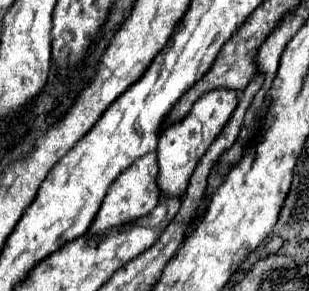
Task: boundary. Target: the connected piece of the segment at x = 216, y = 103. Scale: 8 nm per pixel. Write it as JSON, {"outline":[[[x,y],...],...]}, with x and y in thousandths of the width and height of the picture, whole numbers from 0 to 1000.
{"outline":[[[706,302],[699,316],[673,316],[647,344],[634,344],[634,357],[621,364],[621,385],[595,412],[583,412],[583,419],[544,433],[531,454],[518,454],[505,529],[511,529],[511,570],[518,570],[511,632],[518,632],[518,653],[531,674],[576,674],[576,667],[602,660],[608,619],[615,619],[634,564],[647,557],[647,536],[660,536],[660,522],[718,454],[725,426],[751,399],[764,357],[770,357],[770,316],[751,316],[738,302]]]}

